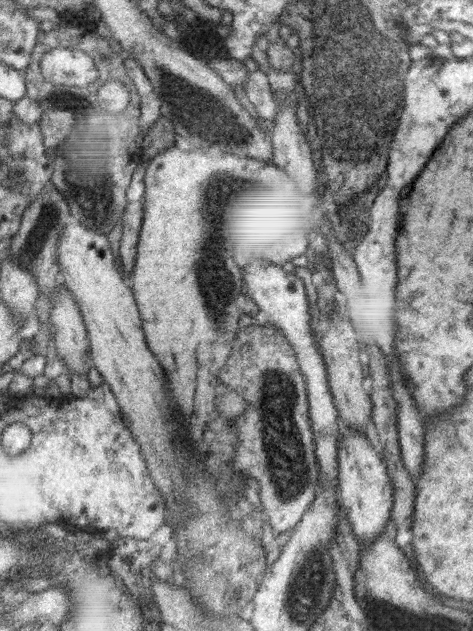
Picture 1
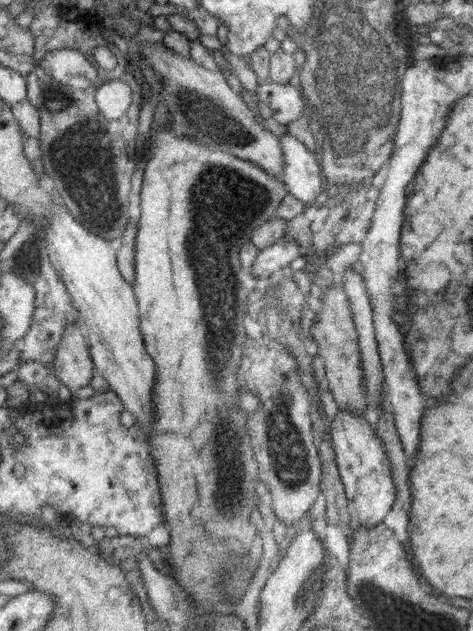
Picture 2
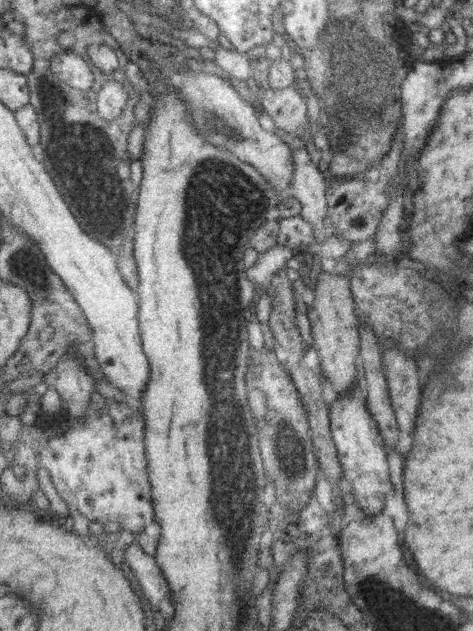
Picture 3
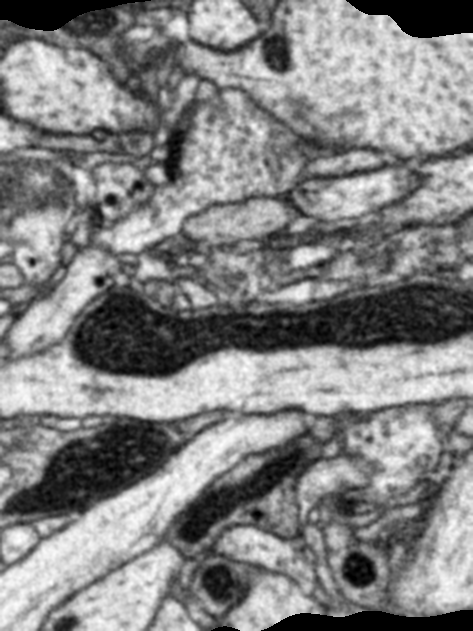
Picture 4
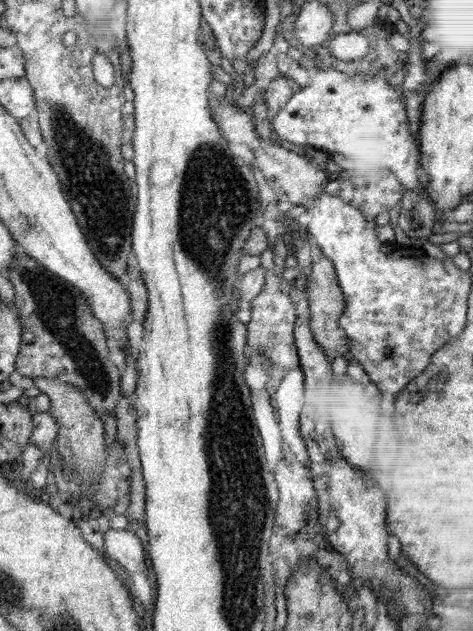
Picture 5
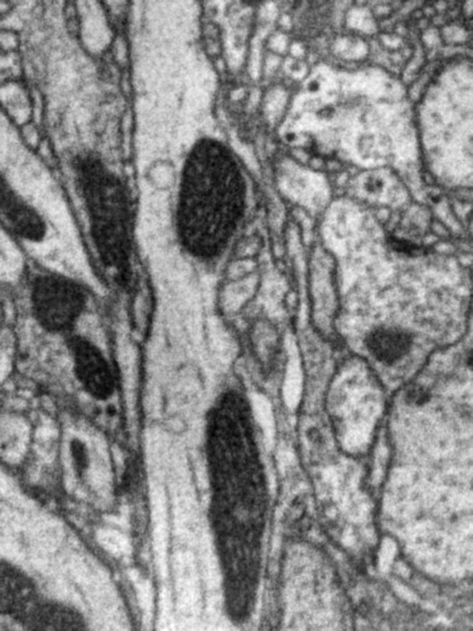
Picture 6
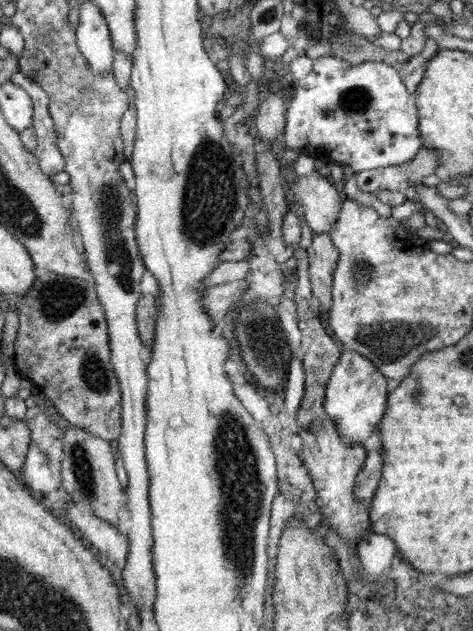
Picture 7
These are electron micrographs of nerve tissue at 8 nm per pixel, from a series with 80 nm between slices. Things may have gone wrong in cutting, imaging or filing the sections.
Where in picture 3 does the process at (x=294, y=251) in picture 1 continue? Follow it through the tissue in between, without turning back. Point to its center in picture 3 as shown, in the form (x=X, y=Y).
(x=269, y=263)

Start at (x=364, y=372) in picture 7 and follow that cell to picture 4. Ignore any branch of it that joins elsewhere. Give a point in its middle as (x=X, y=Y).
(x=327, y=199)

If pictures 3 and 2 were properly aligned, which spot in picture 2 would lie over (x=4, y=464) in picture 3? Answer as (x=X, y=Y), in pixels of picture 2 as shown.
(x=4, y=464)

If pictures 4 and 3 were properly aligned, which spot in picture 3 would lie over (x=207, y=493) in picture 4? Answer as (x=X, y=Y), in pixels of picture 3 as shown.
(x=59, y=284)

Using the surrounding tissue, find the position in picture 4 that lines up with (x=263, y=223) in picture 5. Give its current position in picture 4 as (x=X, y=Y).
(x=144, y=290)

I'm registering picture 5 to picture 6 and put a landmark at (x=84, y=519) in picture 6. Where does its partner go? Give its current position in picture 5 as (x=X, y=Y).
(x=84, y=519)

